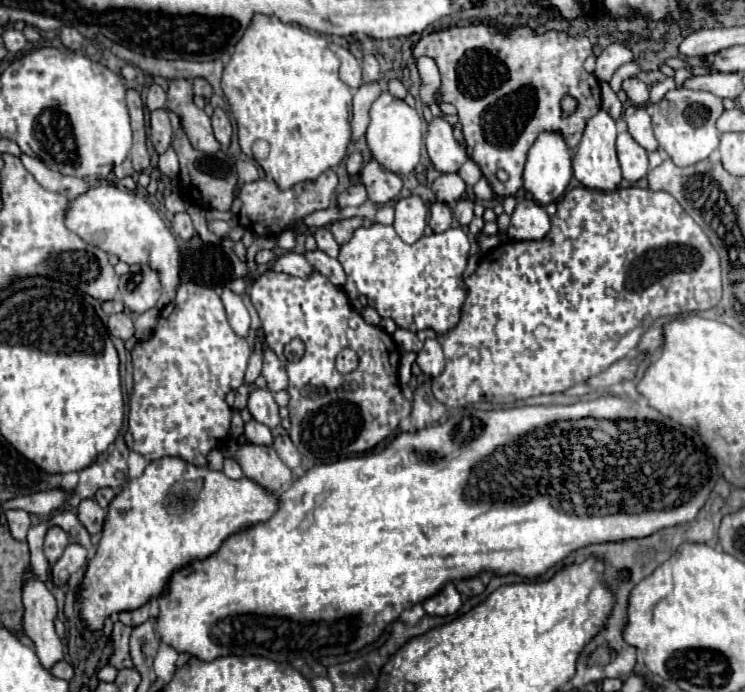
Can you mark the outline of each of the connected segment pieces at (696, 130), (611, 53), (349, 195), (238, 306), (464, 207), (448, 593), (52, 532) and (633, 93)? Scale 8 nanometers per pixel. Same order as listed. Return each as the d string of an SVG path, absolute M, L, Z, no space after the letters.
M674 88L652 106L652 124L659 148L666 150L676 166L692 166L700 160L722 164L718 145L720 134L716 120L724 112L722 100L710 92L696 92L688 88Z
M610 44L608 48L602 50L602 54L596 56L596 70L594 70L594 76L600 80L600 82L610 82L612 74L618 70L618 66L626 64L626 62L632 62L632 52L624 46L624 44Z
M354 184L348 190L338 194L338 206L340 208L344 208L344 206L360 206L364 200L366 200L364 184Z
M228 288L222 290L222 302L224 302L224 308L226 308L226 314L228 314L228 322L232 326L232 330L240 336L240 338L246 338L248 332L250 332L250 314L248 314L248 308L242 300L242 296L230 292Z
M466 198L458 200L458 204L456 204L456 208L454 208L454 218L456 218L462 226L470 224L470 220L474 218L474 212L472 212L472 200L466 200Z
M448 584L448 586L444 586L444 590L440 594L428 598L422 606L424 606L428 616L450 616L450 614L456 614L460 610L462 598L456 592L454 584Z
M50 528L46 532L46 540L44 540L44 554L50 562L50 566L60 558L60 554L64 552L64 548L68 546L68 534L62 528Z
M628 78L622 82L622 90L626 92L628 100L634 104L634 106L650 106L652 100L650 100L650 90L644 82L640 82L638 78Z

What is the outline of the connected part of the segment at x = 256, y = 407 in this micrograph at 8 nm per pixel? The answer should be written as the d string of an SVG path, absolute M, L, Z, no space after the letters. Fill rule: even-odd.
M256 388L248 398L248 410L256 422L260 422L268 428L276 428L282 422L280 412L278 412L280 408L268 390Z

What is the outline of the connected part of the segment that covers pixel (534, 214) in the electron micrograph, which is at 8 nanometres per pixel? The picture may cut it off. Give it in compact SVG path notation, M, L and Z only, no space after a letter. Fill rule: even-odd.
M532 200L518 202L510 226L506 230L510 240L540 240L550 230L550 218L546 208L538 206Z

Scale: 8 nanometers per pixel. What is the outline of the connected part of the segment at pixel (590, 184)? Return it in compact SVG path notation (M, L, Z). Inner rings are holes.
M596 112L584 128L582 140L578 144L578 150L572 158L573 176L576 180L580 180L586 188L594 188L594 190L614 190L620 180L620 166L618 166L618 158L616 158L616 122L604 112Z

